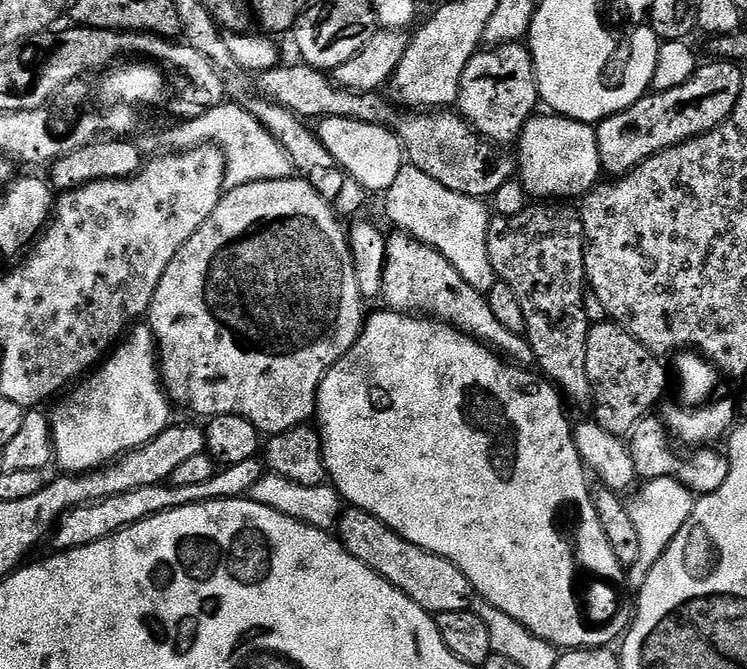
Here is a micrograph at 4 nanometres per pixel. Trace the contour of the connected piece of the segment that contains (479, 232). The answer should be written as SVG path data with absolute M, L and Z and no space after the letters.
M406 166L398 174L398 178L394 178L394 186L390 186L387 192L383 193L382 200L384 200L385 214L396 223L395 227L399 231L407 232L416 240L437 248L448 259L450 266L454 266L454 270L458 270L458 274L462 274L462 278L466 278L466 282L474 286L474 290L487 294L498 282L496 272L492 269L492 263L488 257L490 208L483 199L463 196L454 190L446 190L446 186L434 182L430 174L422 174L422 170Z

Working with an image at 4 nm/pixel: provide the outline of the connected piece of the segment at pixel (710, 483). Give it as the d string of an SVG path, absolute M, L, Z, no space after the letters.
M647 416L635 425L628 440L629 452L634 461L637 477L641 481L657 480L660 477L670 477L682 482L695 495L708 495L717 492L729 476L729 462L723 454L716 454L715 449L701 447L693 449L685 459L673 454L668 444L668 432L663 423L654 416Z

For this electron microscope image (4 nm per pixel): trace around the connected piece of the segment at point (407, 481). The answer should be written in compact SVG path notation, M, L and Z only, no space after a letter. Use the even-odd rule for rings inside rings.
M395 310L376 312L365 319L356 345L324 375L320 389L316 391L315 423L318 425L320 445L324 451L324 471L337 492L351 507L361 508L378 517L387 528L393 528L406 542L418 546L427 552L446 558L472 584L473 593L485 600L490 606L497 607L521 623L526 630L540 639L544 639L559 650L575 650L578 648L603 648L612 646L627 633L630 624L623 611L616 615L617 624L610 626L589 626L580 624L580 616L576 612L576 604L572 596L572 555L580 555L583 564L594 569L598 578L604 580L609 589L625 587L626 568L618 562L614 550L610 550L610 542L606 542L606 534L602 531L602 522L598 522L596 504L592 501L590 476L584 467L584 459L578 454L576 443L572 437L573 425L568 425L568 418L560 409L561 397L551 380L524 366L517 366L505 357L485 348L471 336L452 327L447 322L435 318L421 318L416 314L405 314ZM564 504L565 510L572 511L574 530L567 538L562 538L552 525L552 516L556 516L556 508Z

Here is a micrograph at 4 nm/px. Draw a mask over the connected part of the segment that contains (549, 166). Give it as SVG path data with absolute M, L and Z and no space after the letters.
M534 114L518 137L516 160L521 184L536 200L576 200L588 195L603 171L595 127L559 114L540 115Z

